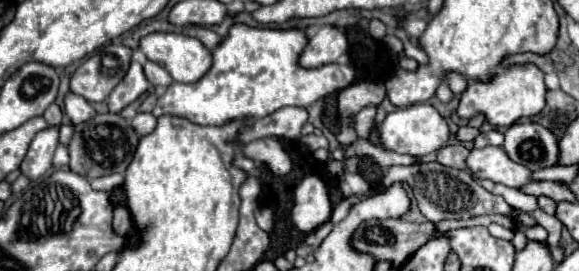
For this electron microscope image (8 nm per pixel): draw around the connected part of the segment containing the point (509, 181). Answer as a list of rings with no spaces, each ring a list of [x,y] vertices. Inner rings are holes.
[[[474,147],[470,157],[466,159],[466,165],[478,177],[486,177],[508,187],[520,189],[532,183],[532,171],[512,161],[502,147],[484,147],[484,149]]]

